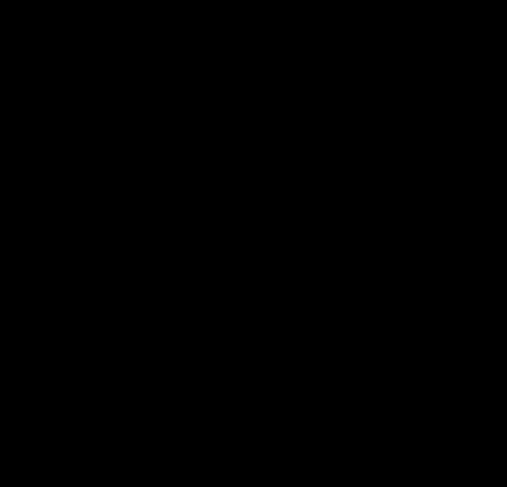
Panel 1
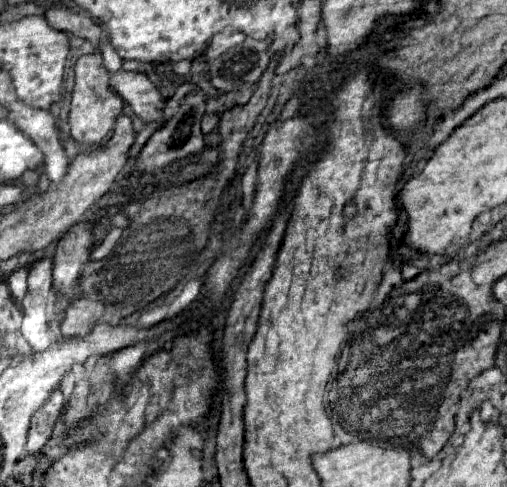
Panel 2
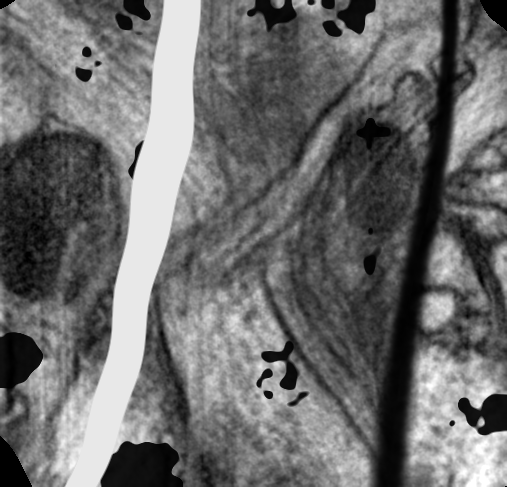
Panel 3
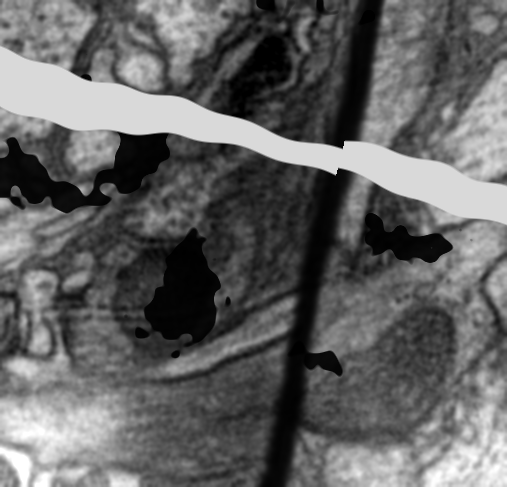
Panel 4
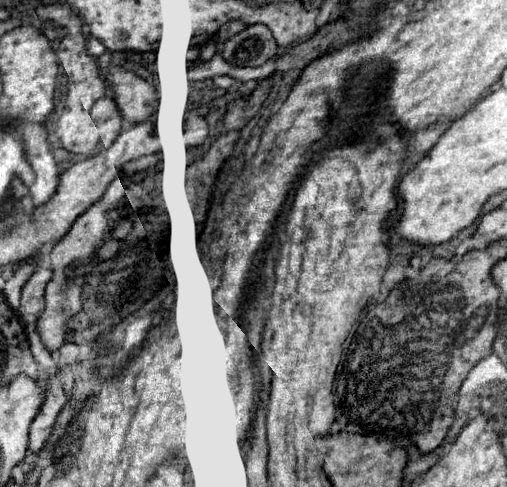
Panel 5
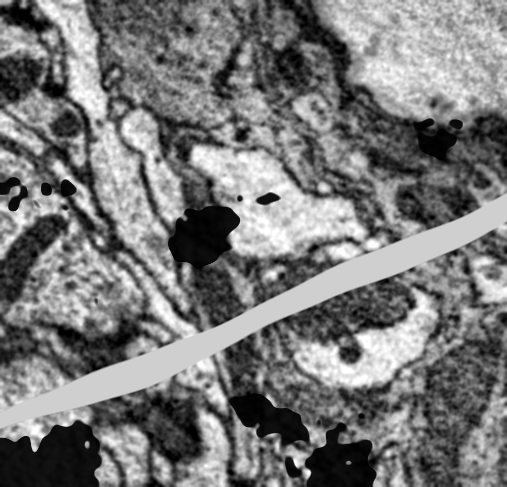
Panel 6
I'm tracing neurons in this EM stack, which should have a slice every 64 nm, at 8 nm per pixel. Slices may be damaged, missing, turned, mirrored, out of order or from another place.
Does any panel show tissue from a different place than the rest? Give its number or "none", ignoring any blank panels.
6

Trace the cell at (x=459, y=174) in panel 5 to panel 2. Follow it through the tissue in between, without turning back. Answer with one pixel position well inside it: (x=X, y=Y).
(x=483, y=164)

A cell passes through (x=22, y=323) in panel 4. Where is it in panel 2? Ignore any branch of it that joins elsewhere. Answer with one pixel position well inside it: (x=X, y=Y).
(x=17, y=281)

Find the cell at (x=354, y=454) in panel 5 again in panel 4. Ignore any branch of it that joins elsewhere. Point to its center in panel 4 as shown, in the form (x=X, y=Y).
(x=369, y=484)

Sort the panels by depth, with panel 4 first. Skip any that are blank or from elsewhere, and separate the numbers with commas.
4, 3, 2, 5

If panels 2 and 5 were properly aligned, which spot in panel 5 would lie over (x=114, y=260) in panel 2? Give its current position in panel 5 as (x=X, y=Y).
(x=107, y=272)

